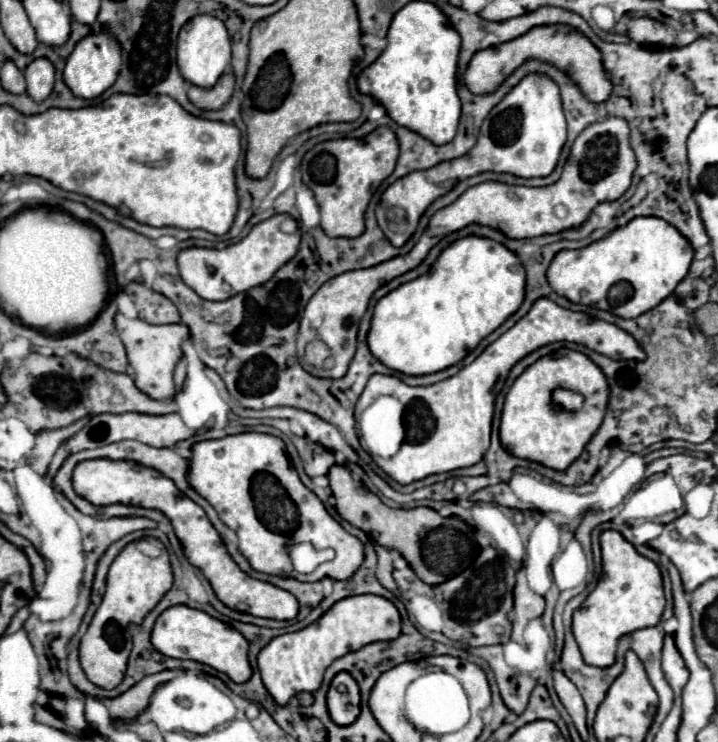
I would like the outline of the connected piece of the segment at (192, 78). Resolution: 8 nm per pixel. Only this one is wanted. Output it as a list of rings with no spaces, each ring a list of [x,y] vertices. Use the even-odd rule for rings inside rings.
[[[212,15],[192,17],[178,35],[178,67],[186,81],[198,87],[212,87],[230,65],[230,37],[224,23]]]

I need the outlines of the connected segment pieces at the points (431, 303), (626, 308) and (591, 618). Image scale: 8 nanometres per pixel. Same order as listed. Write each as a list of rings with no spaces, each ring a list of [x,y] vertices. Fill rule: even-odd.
[[[478,235],[462,237],[438,255],[436,263],[426,275],[400,285],[376,303],[372,327],[368,331],[368,347],[378,361],[404,375],[428,375],[442,371],[458,363],[466,353],[474,351],[484,337],[488,337],[512,313],[518,311],[524,301],[524,285],[524,267],[508,247]]]
[[[636,217],[582,249],[560,251],[548,267],[550,287],[572,303],[596,305],[618,317],[634,319],[662,303],[686,277],[694,259],[692,245],[660,217]]]
[[[604,531],[600,535],[602,574],[586,601],[574,611],[572,633],[588,665],[610,667],[614,663],[618,639],[642,627],[652,627],[660,621],[664,611],[662,577],[656,563],[642,557],[632,543],[618,531]]]

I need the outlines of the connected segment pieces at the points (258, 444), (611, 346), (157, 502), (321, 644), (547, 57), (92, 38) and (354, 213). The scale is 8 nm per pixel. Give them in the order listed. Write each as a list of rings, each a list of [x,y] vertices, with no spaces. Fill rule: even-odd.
[[[240,433],[240,435],[228,435],[222,439],[208,439],[200,441],[192,447],[192,459],[190,459],[190,471],[188,471],[190,485],[218,511],[220,519],[238,535],[238,547],[242,555],[252,563],[256,571],[268,573],[268,575],[282,575],[282,577],[294,577],[298,581],[320,581],[324,577],[330,579],[350,579],[360,563],[364,561],[364,545],[358,537],[350,535],[342,529],[342,525],[328,515],[320,499],[302,485],[300,495],[300,479],[294,471],[284,443],[278,437],[262,435],[262,433]],[[296,543],[312,543],[314,547],[332,547],[336,551],[336,557],[328,563],[322,563],[314,573],[300,575],[292,569],[290,557],[286,553],[286,547]]]
[[[538,299],[532,309],[504,335],[490,343],[470,365],[462,367],[456,375],[428,387],[410,387],[394,375],[372,375],[356,403],[356,413],[362,413],[380,395],[392,395],[404,405],[406,439],[400,451],[388,459],[372,455],[376,465],[394,481],[406,485],[434,473],[446,473],[482,461],[490,447],[490,423],[494,413],[492,389],[498,379],[506,379],[510,369],[528,353],[554,341],[580,343],[610,359],[636,359],[644,361],[646,353],[632,335],[614,323],[592,319],[586,313],[576,313],[556,305],[552,299]]]
[[[90,459],[80,461],[72,475],[74,491],[88,499],[92,505],[106,507],[112,503],[124,503],[124,505],[140,505],[148,509],[162,511],[184,547],[184,555],[188,561],[198,567],[204,577],[210,581],[216,597],[230,609],[250,613],[256,617],[268,617],[268,619],[294,619],[298,615],[298,603],[296,597],[280,587],[272,587],[270,583],[252,579],[250,575],[244,575],[232,559],[228,559],[228,551],[218,535],[218,531],[212,527],[210,519],[204,515],[204,509],[192,499],[188,499],[168,477],[160,475],[156,469],[144,467],[140,463],[132,461],[112,461],[112,459]]]
[[[356,595],[334,603],[316,623],[296,631],[274,637],[258,655],[258,669],[262,683],[274,697],[276,705],[286,705],[294,695],[302,691],[314,693],[324,677],[328,665],[364,645],[376,641],[392,641],[400,635],[400,613],[384,597]]]
[[[570,25],[534,27],[528,33],[516,37],[512,41],[478,51],[470,59],[468,69],[464,73],[466,87],[472,93],[492,93],[526,59],[540,59],[540,61],[548,61],[548,63],[556,65],[558,69],[568,73],[576,81],[576,85],[582,89],[582,93],[594,103],[606,101],[612,93],[612,81],[608,79],[608,73],[602,65],[602,53],[596,49],[596,45],[586,35],[582,35],[580,31],[576,31]]]
[[[102,29],[100,33],[90,33],[80,43],[76,43],[74,51],[70,53],[66,67],[64,67],[64,83],[70,87],[70,91],[84,99],[94,99],[100,93],[104,93],[114,81],[120,71],[120,43],[116,43],[116,37]]]
[[[378,127],[362,139],[330,139],[314,145],[302,159],[302,181],[314,191],[320,207],[320,227],[328,237],[358,237],[364,233],[364,211],[372,193],[394,171],[398,139],[390,127]]]

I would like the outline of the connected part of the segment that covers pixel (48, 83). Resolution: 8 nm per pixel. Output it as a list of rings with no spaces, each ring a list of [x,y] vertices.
[[[44,57],[34,59],[26,67],[24,77],[26,77],[26,83],[28,83],[26,93],[34,101],[44,101],[54,87],[54,65],[52,65],[50,59],[44,59]]]

